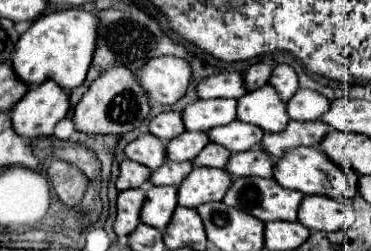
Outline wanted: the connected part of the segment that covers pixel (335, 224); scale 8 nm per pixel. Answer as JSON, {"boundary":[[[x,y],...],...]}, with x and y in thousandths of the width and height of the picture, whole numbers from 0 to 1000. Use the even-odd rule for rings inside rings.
{"boundary":[[[822,781],[806,813],[801,876],[833,916],[908,924],[957,884],[957,845],[946,821],[887,781]]]}

